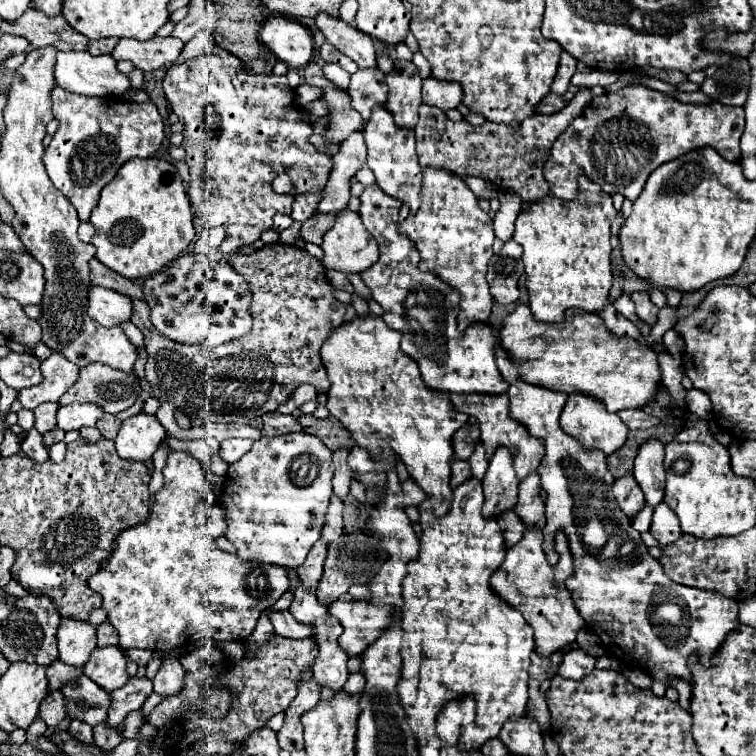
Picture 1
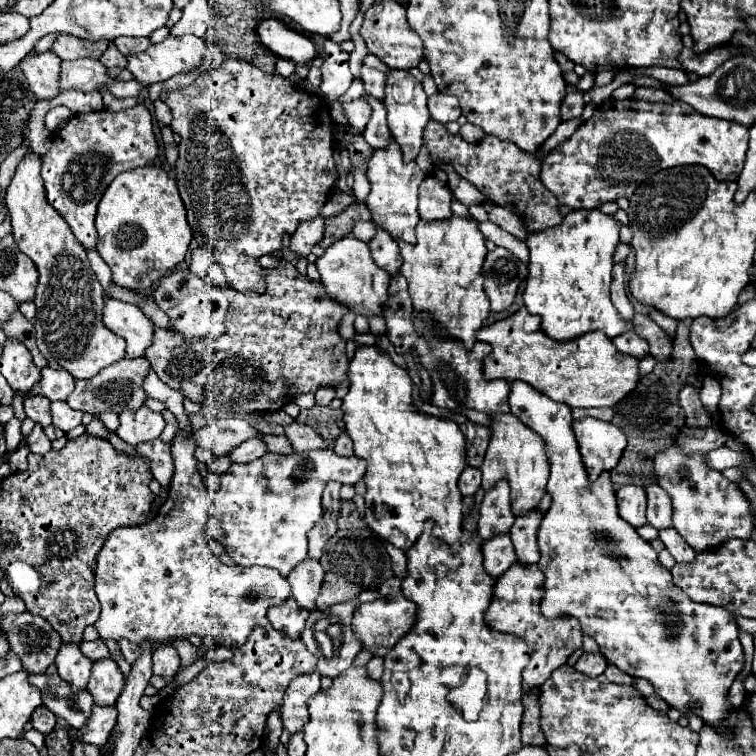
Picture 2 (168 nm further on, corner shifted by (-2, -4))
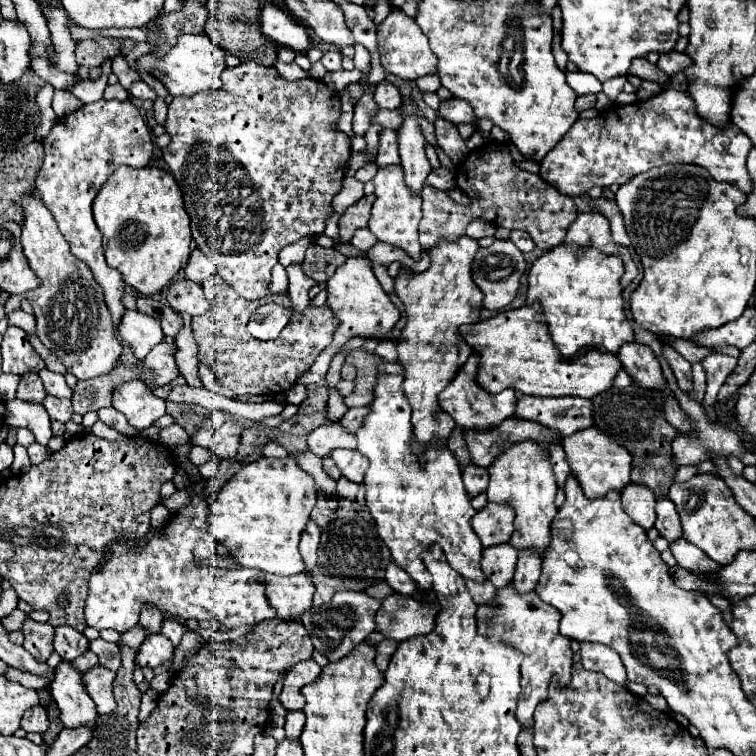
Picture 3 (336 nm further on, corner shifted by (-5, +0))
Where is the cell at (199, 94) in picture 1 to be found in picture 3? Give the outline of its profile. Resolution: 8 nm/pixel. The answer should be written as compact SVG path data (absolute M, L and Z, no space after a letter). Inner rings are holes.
M244 61L238 67L226 67L222 75L222 89L218 91L200 91L190 97L174 97L168 105L168 119L166 119L166 131L172 135L172 143L164 149L164 161L168 163L176 183L180 185L184 193L184 205L192 219L192 239L196 245L216 259L218 273L222 279L244 299L262 299L270 291L270 271L278 263L278 251L286 245L292 245L300 241L302 237L312 237L316 233L324 231L324 221L330 213L330 201L332 197L342 189L344 179L344 167L350 157L350 139L342 131L336 129L338 117L340 117L340 95L336 91L330 91L322 81L316 79L300 79L300 81L286 81L278 75L274 67L264 67L254 61Z

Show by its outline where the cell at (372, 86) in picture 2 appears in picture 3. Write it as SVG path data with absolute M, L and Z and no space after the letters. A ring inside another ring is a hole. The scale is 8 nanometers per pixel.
M386 79L376 85L374 99L376 99L376 103L378 103L380 109L396 109L400 105L400 101L402 101L400 91L392 83L388 83Z

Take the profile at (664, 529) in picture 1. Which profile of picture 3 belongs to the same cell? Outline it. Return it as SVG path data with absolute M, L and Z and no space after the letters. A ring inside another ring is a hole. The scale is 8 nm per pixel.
M684 537L670 543L670 551L674 553L678 565L686 567L688 571L714 573L718 569L718 565L712 559L706 559L706 555L702 555L702 551L698 547L694 547L692 543L688 543Z

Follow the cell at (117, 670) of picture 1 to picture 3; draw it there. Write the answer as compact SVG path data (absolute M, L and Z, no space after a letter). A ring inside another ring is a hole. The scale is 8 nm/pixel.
M96 665L96 667L92 667L90 671L84 673L84 683L86 683L88 695L96 703L98 715L110 713L116 707L116 701L114 701L114 695L112 695L114 679L116 679L116 673L102 667L102 665Z

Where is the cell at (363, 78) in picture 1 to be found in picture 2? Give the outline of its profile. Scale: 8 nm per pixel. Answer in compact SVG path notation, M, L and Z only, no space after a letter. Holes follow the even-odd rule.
M367 97L369 105L373 107L373 115L365 127L365 141L373 147L373 149L387 149L389 147L389 141L391 141L391 131L387 127L387 111L385 111L385 105L379 103L375 97Z

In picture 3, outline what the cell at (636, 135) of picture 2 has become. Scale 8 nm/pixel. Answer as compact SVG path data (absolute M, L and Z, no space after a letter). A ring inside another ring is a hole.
M664 89L659 95L632 105L610 105L594 119L578 119L562 141L542 159L540 177L562 195L578 197L592 187L622 185L628 179L668 163L694 163L706 167L716 181L726 181L750 191L746 157L752 139L734 123L716 127L696 115L687 92Z

